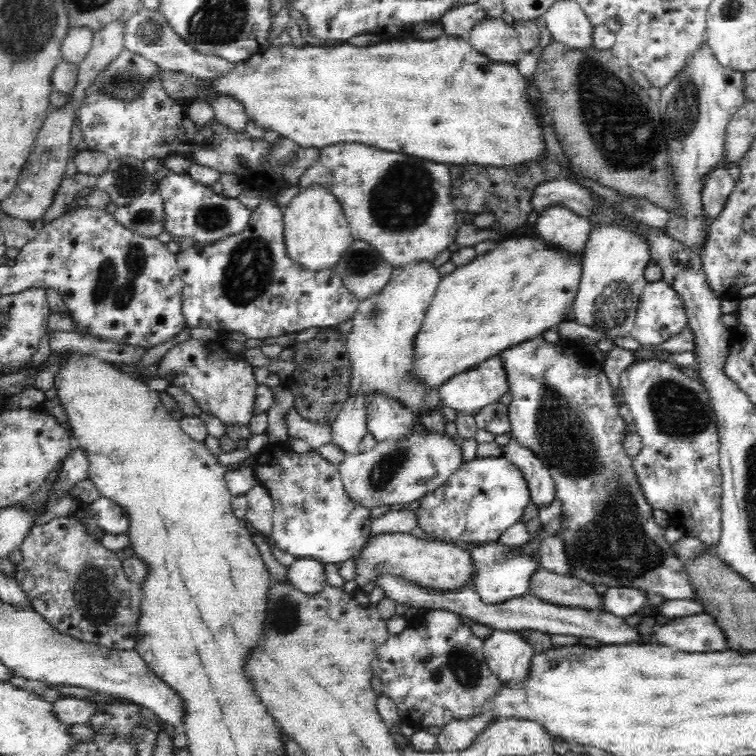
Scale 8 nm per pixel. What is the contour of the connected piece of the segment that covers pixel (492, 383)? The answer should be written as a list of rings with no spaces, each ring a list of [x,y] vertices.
[[[500,356],[489,357],[476,368],[452,376],[452,379],[442,384],[439,390],[441,407],[448,406],[448,408],[453,408],[457,414],[476,418],[484,406],[500,400],[506,392],[509,392],[507,376],[508,374],[504,371],[504,362],[500,361]]]

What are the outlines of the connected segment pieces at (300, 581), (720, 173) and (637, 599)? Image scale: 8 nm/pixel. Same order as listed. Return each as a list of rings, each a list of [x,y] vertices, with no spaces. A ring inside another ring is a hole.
[[[296,558],[288,566],[288,583],[312,596],[327,584],[324,574],[324,563],[311,558]]]
[[[722,162],[705,174],[700,198],[704,213],[711,222],[716,220],[719,212],[725,207],[734,185],[734,179],[726,167],[722,167]]]
[[[608,587],[601,595],[601,609],[614,616],[626,618],[640,613],[647,604],[647,593],[638,588]]]

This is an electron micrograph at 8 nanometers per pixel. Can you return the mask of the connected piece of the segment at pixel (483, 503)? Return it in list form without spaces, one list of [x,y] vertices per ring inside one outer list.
[[[503,456],[496,458],[474,458],[460,465],[445,484],[421,498],[421,505],[414,510],[418,515],[418,526],[442,542],[492,543],[524,514],[531,495],[524,474]]]

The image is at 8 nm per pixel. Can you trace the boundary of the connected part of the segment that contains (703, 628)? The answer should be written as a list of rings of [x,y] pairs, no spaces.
[[[708,613],[694,614],[670,620],[655,629],[655,637],[660,645],[671,647],[674,651],[682,652],[722,652],[726,650],[726,635],[718,627],[717,619]]]

